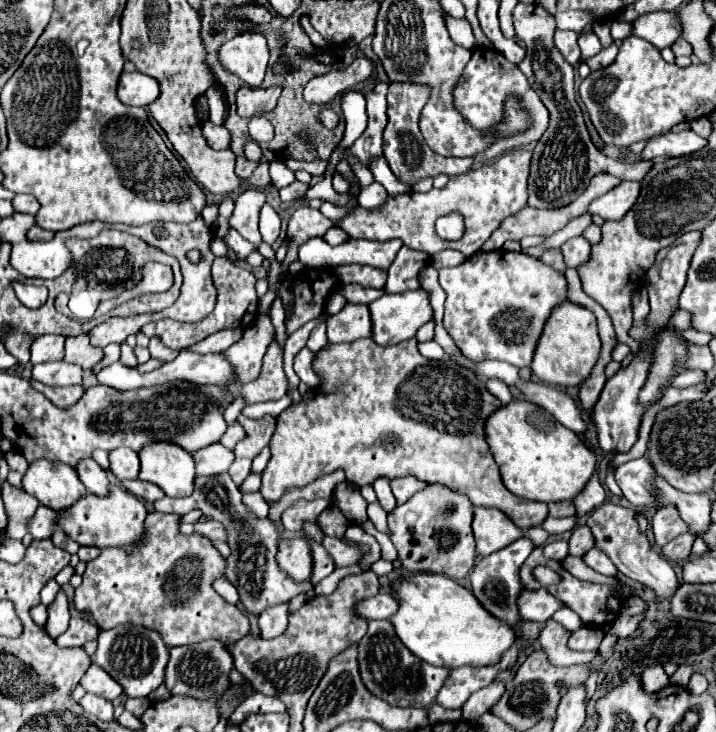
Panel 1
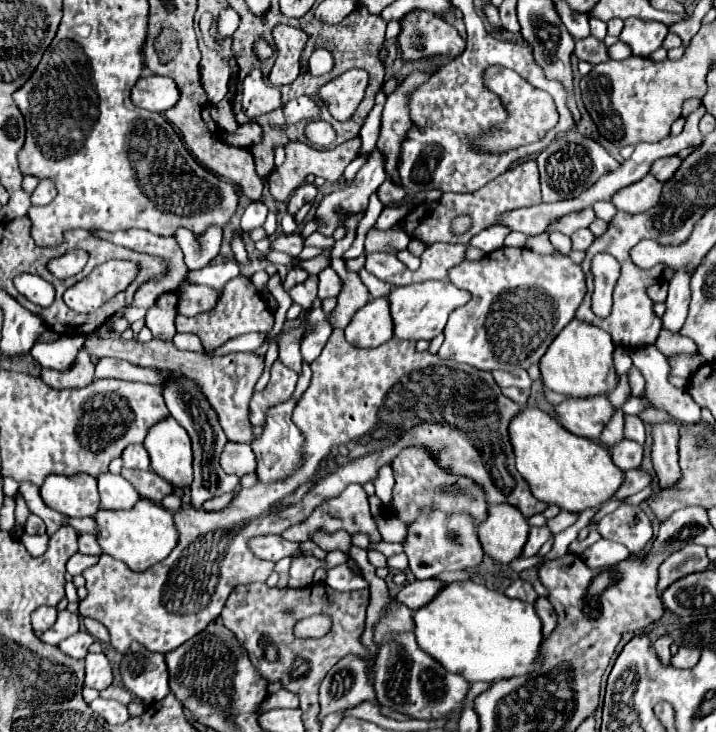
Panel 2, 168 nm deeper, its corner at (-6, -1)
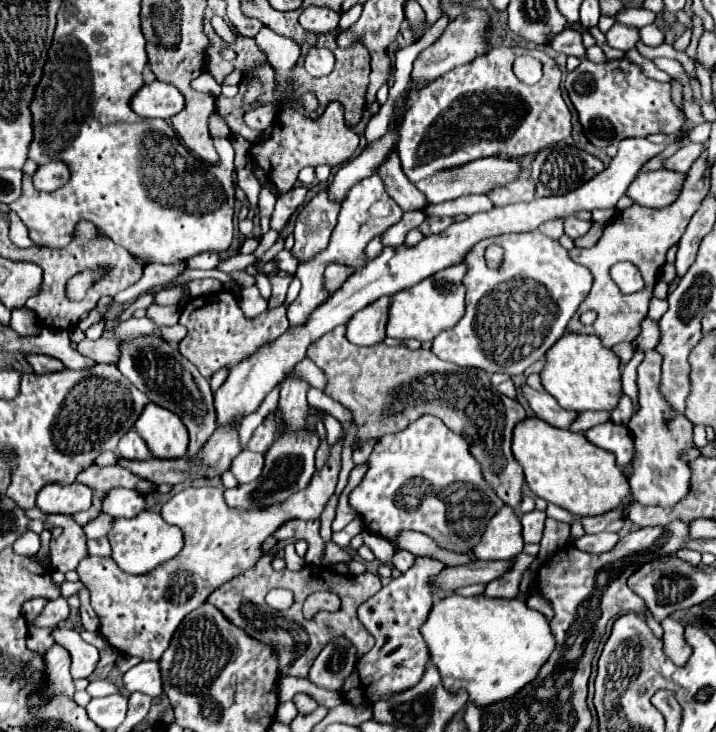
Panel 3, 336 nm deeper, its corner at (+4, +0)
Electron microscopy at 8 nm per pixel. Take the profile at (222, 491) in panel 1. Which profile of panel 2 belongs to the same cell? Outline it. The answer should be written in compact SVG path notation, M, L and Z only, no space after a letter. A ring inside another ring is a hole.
M166 371L164 375L168 375L168 379L162 385L162 395L164 395L166 407L168 407L170 415L174 419L178 419L178 423L188 431L188 435L192 439L192 449L194 449L194 463L192 463L194 479L190 485L192 505L202 505L206 499L234 491L234 483L240 483L240 479L236 475L228 475L220 469L220 455L222 455L228 439L220 427L218 413L212 409L212 405L208 403L206 395L200 391L200 387L196 385L194 379L186 377L182 373L174 373L174 371Z

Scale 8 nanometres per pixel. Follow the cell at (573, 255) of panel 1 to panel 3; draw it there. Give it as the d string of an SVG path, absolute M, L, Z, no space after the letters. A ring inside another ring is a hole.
M574 216L564 220L564 232L566 232L572 240L584 236L584 234L590 230L590 226L592 226L592 222L584 222L584 220L578 220L578 218L574 218Z

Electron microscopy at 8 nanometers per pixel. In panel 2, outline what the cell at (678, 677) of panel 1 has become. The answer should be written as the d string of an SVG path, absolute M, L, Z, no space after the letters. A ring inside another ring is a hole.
M682 645L682 647L670 657L670 663L672 663L674 667L678 667L678 669L690 669L690 667L694 667L694 665L698 663L698 659L700 659L700 651L698 651L698 649Z

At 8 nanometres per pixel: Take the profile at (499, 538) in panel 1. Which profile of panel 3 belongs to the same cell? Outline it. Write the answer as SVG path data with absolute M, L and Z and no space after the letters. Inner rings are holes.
M502 506L486 524L480 542L474 548L478 560L514 560L524 548L518 514Z

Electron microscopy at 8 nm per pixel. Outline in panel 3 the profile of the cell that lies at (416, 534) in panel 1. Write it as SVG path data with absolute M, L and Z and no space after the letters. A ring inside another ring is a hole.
M418 556L416 566L412 566L412 570L406 570L398 578L392 578L379 592L376 592L372 598L368 598L358 608L358 618L362 626L374 636L376 644L368 654L360 658L352 676L346 678L342 696L348 704L352 706L372 704L380 696L406 690L420 680L424 666L430 660L428 648L418 630L434 604L432 602L434 598L428 590L428 578L438 574L444 568L446 566L436 558Z

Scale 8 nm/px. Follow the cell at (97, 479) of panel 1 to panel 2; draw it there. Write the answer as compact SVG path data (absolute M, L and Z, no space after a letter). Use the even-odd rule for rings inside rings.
M112 473L100 475L98 489L100 489L100 497L102 497L100 509L108 509L108 511L130 509L140 499L138 491L122 475L112 475Z

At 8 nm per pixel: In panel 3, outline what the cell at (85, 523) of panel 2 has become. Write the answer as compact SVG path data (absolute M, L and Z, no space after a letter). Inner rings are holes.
M100 514L100 518L94 518L92 522L88 522L88 526L84 526L86 538L102 538L104 534L108 534L110 522L112 522L112 516Z

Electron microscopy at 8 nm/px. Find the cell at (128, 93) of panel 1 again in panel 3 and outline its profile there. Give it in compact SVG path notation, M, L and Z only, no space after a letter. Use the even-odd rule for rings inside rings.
M156 80L152 84L144 84L130 98L130 106L136 114L140 114L144 118L168 120L184 108L184 96L172 84Z

